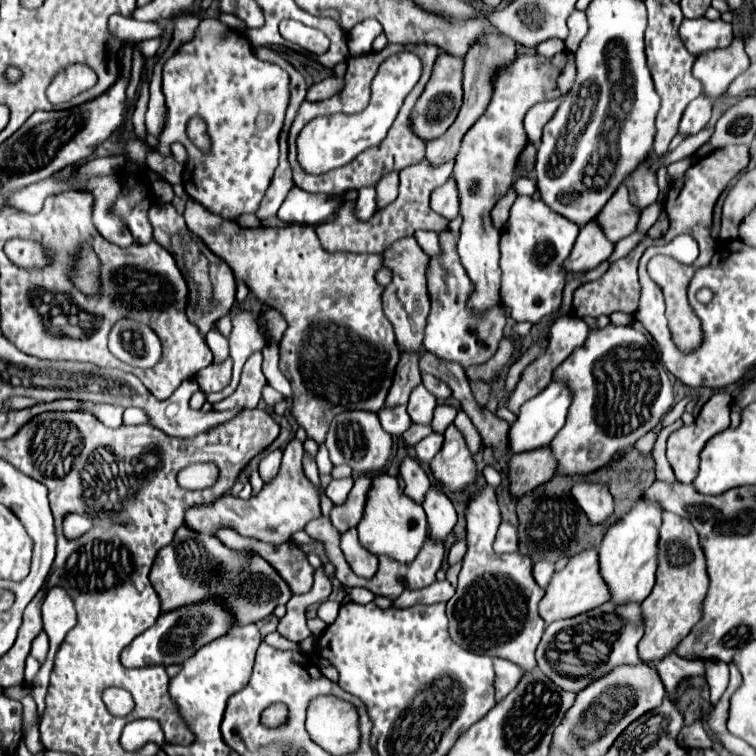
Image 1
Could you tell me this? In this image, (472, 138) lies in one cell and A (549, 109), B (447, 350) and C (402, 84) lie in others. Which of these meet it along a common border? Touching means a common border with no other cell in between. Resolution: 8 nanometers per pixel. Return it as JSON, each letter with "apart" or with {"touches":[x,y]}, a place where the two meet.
{"A":{"touches":[529,109]},"B":{"touches":[471,282]},"C":"apart"}

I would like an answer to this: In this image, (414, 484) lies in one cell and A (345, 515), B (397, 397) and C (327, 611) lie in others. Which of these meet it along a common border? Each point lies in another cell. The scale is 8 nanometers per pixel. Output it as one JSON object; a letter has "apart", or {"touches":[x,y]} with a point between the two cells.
{"A":"apart","B":"apart","C":"apart"}

